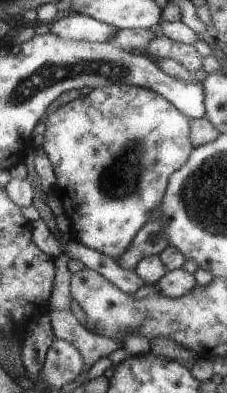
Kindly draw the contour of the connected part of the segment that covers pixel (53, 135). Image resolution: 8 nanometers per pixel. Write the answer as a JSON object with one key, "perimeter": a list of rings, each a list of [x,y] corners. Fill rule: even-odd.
{"perimeter":[[[112,84],[99,87],[86,95],[79,95],[72,100],[69,99],[66,104],[58,107],[48,115],[46,131],[41,145],[47,150],[47,154],[51,158],[51,162],[53,162],[58,182],[57,195],[62,199],[64,212],[72,220],[72,238],[79,240],[85,246],[93,248],[93,250],[100,250],[107,256],[113,256],[117,262],[132,247],[133,240],[148,223],[147,221],[153,216],[153,212],[157,208],[161,208],[165,193],[168,191],[169,180],[172,179],[173,174],[179,168],[183,168],[188,163],[189,157],[195,149],[192,141],[192,119],[185,116],[185,113],[181,112],[181,109],[176,104],[167,100],[161,93],[155,92],[153,89],[128,84]]]}

